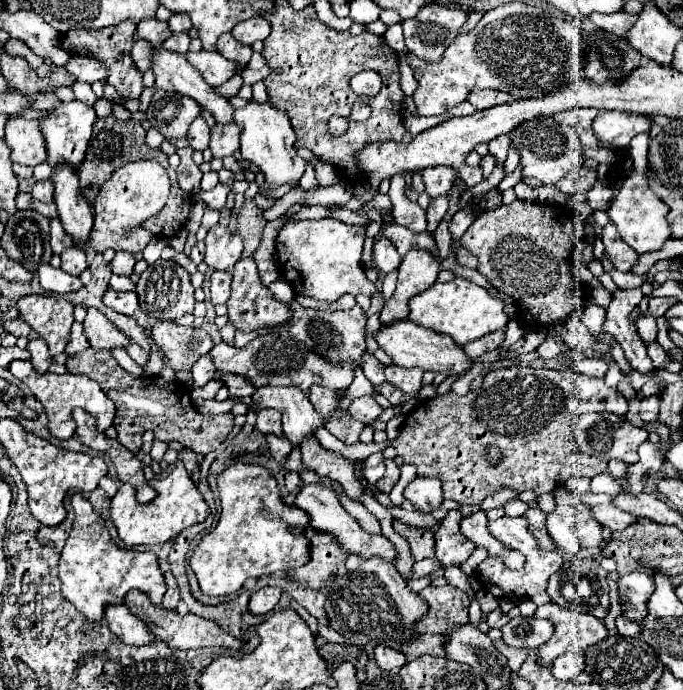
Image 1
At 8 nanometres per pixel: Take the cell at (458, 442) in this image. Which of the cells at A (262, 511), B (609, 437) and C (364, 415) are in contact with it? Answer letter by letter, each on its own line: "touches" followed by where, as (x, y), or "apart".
A: apart
B: touches (597, 411)
C: apart

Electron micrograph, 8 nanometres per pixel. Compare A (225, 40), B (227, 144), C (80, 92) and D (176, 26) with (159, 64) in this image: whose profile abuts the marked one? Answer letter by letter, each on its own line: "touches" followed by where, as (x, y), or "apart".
A: apart
B: touches (224, 121)
C: apart
D: apart

